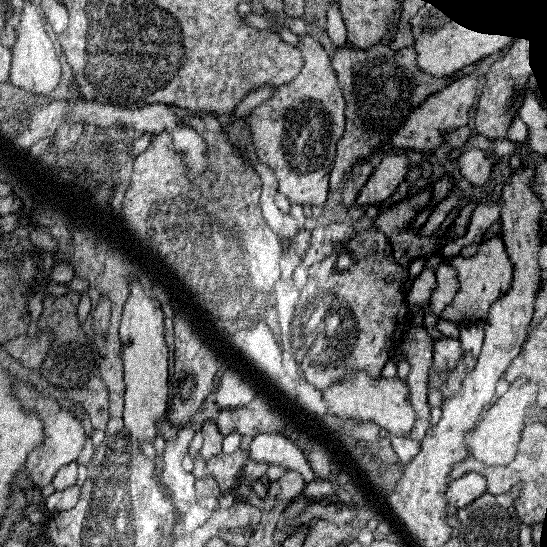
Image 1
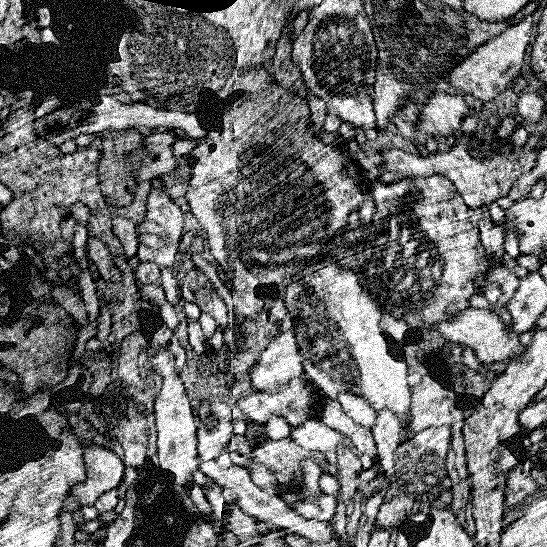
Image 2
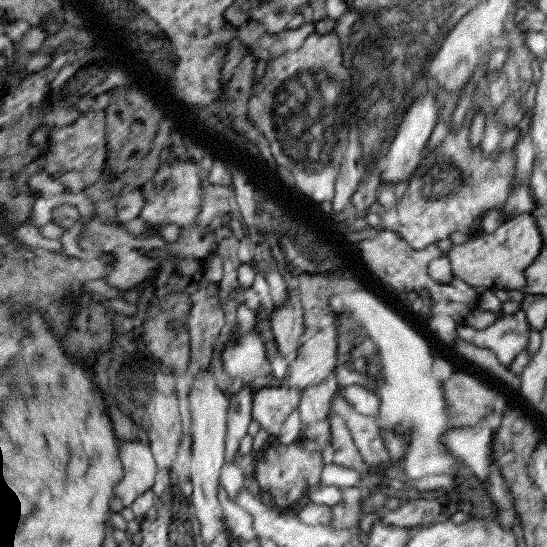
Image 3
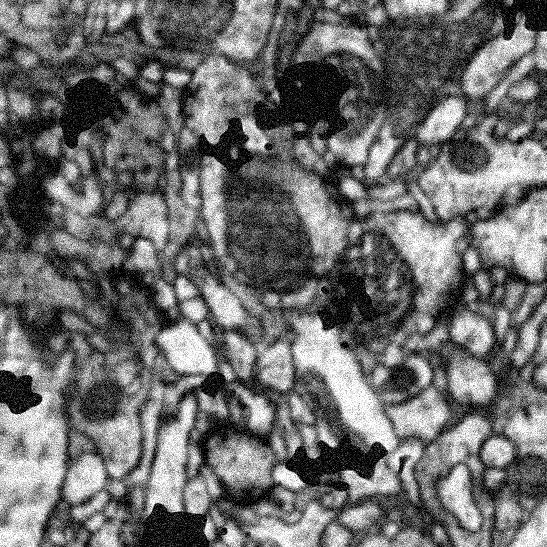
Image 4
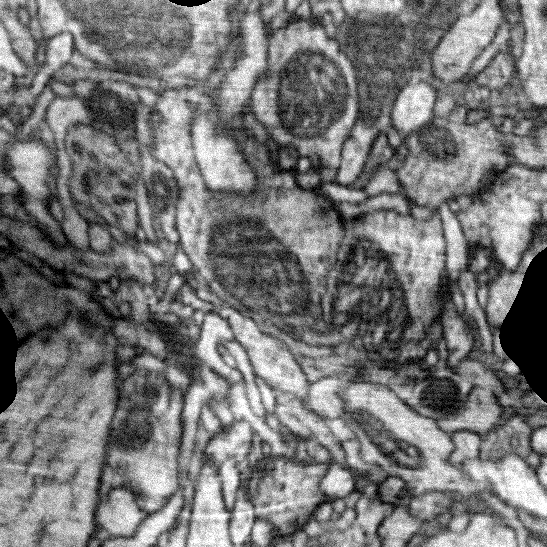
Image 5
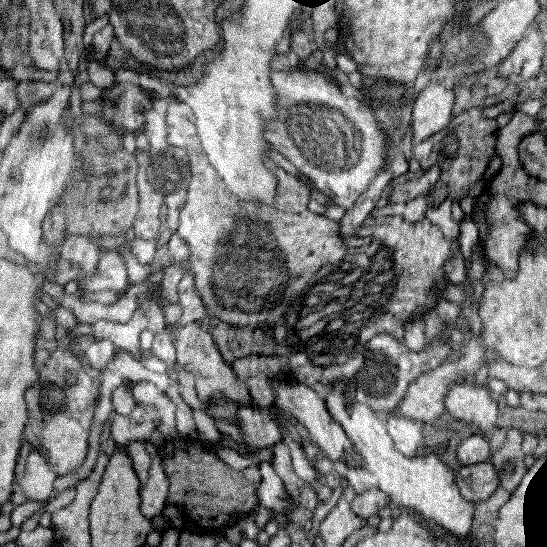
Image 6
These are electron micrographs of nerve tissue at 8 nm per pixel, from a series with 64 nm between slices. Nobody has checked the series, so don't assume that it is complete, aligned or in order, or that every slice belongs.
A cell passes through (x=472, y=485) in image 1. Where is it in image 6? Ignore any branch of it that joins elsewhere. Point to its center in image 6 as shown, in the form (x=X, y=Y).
(x=474, y=449)

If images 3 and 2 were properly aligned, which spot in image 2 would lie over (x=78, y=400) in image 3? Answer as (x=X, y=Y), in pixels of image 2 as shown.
(x=57, y=429)

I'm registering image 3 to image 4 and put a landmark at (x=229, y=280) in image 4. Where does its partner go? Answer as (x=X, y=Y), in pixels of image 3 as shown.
(x=291, y=268)

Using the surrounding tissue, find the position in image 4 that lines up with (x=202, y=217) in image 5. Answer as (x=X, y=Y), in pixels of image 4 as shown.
(x=229, y=183)

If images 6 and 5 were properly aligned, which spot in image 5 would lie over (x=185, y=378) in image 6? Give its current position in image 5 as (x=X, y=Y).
(x=269, y=393)

